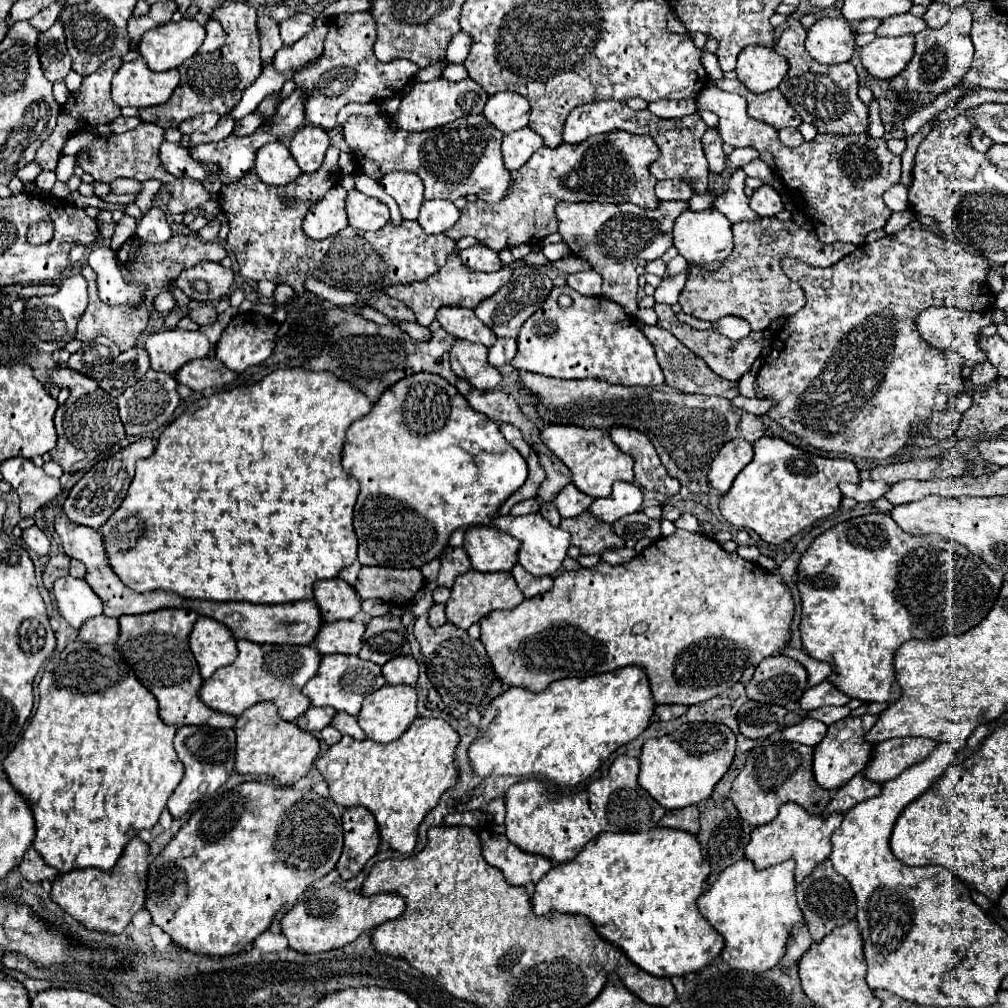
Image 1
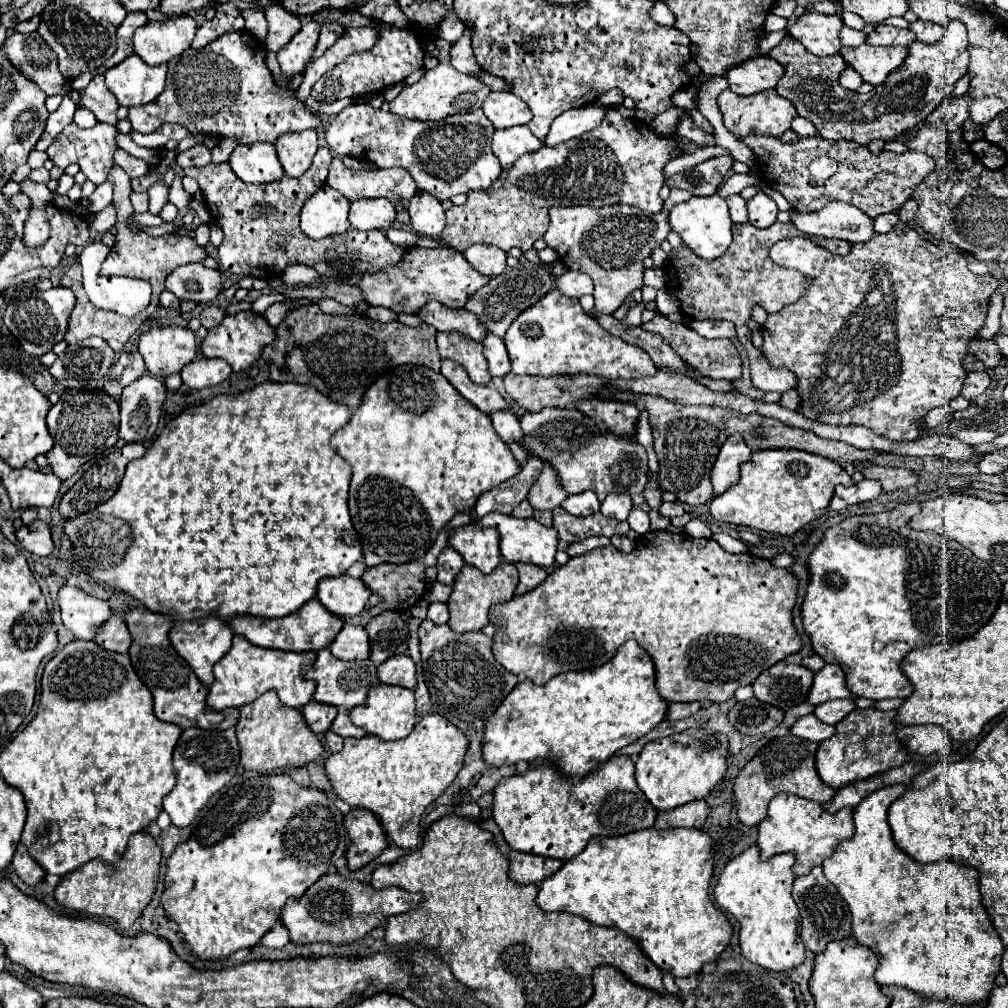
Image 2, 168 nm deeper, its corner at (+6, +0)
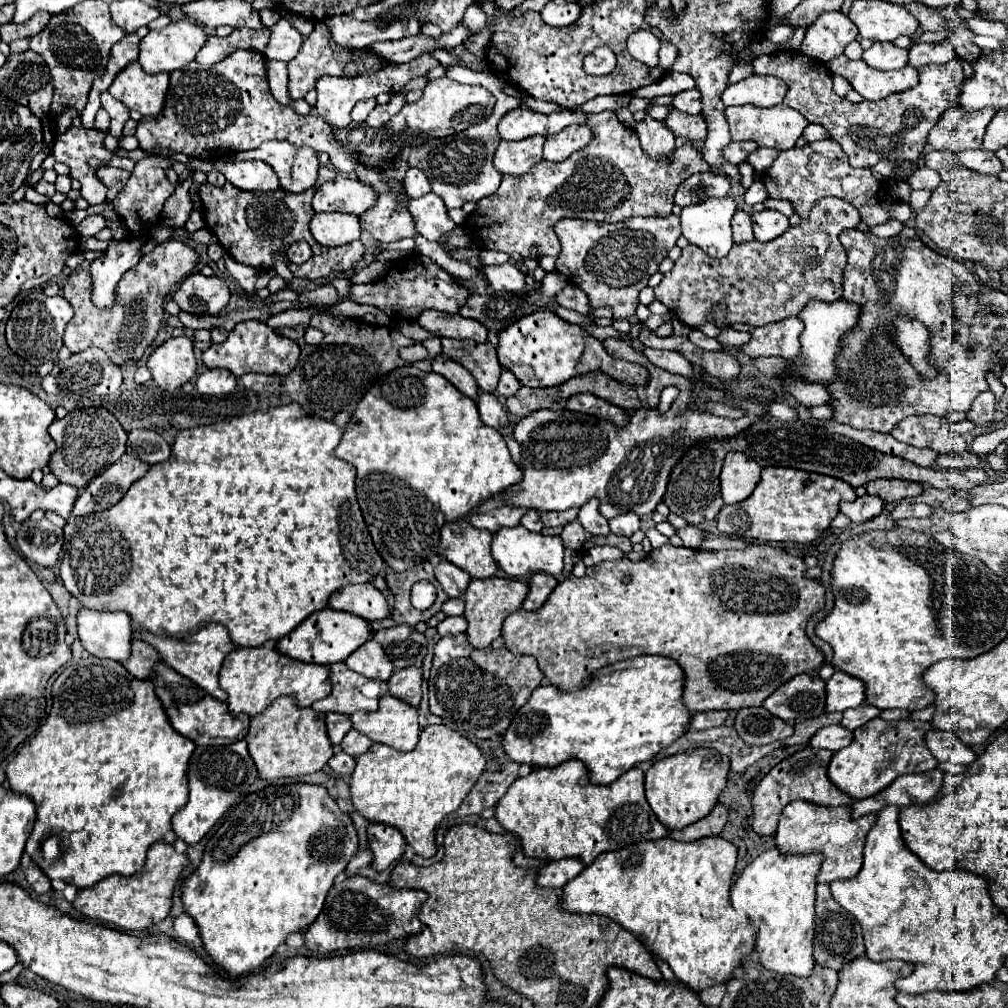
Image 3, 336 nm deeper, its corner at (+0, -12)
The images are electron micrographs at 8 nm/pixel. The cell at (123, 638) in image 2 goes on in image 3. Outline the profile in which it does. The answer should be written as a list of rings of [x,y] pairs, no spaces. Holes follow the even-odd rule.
[[[132,639],[132,653],[126,661],[122,661],[122,665],[126,667],[126,671],[130,671],[134,677],[146,679],[152,673],[154,663],[160,661],[160,655],[156,649],[152,649],[148,643],[144,643],[142,639]]]

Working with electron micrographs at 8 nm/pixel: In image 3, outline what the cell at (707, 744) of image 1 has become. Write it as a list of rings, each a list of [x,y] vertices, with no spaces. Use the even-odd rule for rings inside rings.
[[[694,749],[690,753],[676,753],[672,757],[656,761],[646,771],[646,799],[668,829],[682,829],[702,817],[706,817],[718,801],[718,795],[726,787],[730,759],[718,755],[712,749]]]

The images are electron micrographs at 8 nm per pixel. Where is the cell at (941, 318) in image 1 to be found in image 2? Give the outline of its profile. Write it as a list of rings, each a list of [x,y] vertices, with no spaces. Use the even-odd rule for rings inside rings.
[[[972,341],[970,345],[970,353],[978,355],[980,361],[988,367],[988,369],[994,369],[1002,363],[1002,351],[998,349],[996,341]]]

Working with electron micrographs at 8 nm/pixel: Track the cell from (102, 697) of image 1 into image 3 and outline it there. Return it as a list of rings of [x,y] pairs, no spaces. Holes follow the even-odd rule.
[[[84,655],[76,665],[68,665],[54,681],[52,685],[52,709],[50,715],[46,719],[46,723],[40,727],[40,731],[28,739],[20,751],[16,753],[16,757],[8,763],[6,769],[6,779],[10,783],[10,789],[14,793],[20,795],[28,795],[34,803],[36,803],[36,823],[34,829],[26,841],[26,853],[30,855],[30,859],[46,873],[46,877],[50,879],[64,879],[66,883],[76,885],[78,889],[90,887],[94,883],[98,883],[100,879],[108,877],[108,875],[134,875],[136,871],[142,869],[144,861],[146,861],[146,851],[152,843],[160,841],[164,837],[164,833],[170,831],[170,819],[172,815],[182,809],[188,801],[188,777],[186,777],[186,769],[188,769],[188,759],[194,751],[194,743],[190,739],[186,739],[184,735],[176,733],[162,709],[162,703],[158,701],[156,693],[154,693],[154,685],[150,679],[138,679],[134,675],[130,675],[118,661],[112,659],[98,659],[94,655]],[[56,835],[62,841],[60,847],[60,857],[46,861],[42,855],[42,843]]]

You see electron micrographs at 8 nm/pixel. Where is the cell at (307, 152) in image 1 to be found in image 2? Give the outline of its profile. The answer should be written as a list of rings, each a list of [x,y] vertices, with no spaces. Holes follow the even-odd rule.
[[[314,129],[298,131],[298,133],[282,133],[274,141],[280,165],[284,175],[300,177],[312,163],[312,157],[318,149],[318,135]]]

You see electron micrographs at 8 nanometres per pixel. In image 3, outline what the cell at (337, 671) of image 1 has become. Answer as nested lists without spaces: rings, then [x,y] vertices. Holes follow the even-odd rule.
[[[344,663],[330,665],[330,683],[332,683],[330,695],[316,701],[312,705],[314,711],[322,711],[322,713],[336,711],[336,713],[344,713],[344,715],[352,715],[358,709],[376,711],[380,697],[388,691],[384,681],[366,679],[366,677],[350,671]],[[368,683],[374,683],[374,685],[378,683],[376,697],[366,693],[366,687],[372,687]]]

